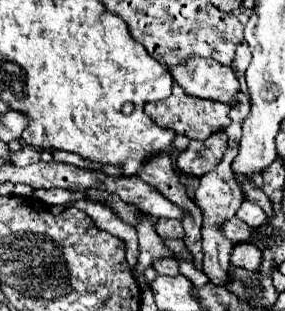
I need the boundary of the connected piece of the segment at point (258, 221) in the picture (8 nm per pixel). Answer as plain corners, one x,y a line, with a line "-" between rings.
246,199
240,205
240,211
236,213
236,217
242,219
244,223
248,223
250,227
262,227
266,223
266,219
268,219
268,215
258,205
254,205
254,203
246,201

